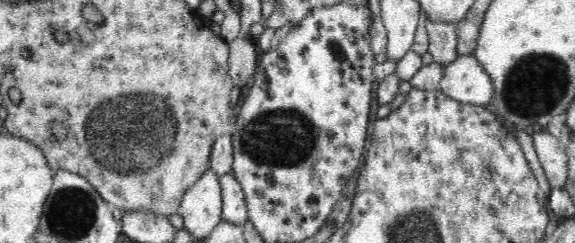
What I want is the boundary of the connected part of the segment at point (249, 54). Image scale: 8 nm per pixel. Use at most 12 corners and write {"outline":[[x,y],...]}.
{"outline":[[250,37],[228,45],[232,82],[244,87],[257,70],[258,54]]}

